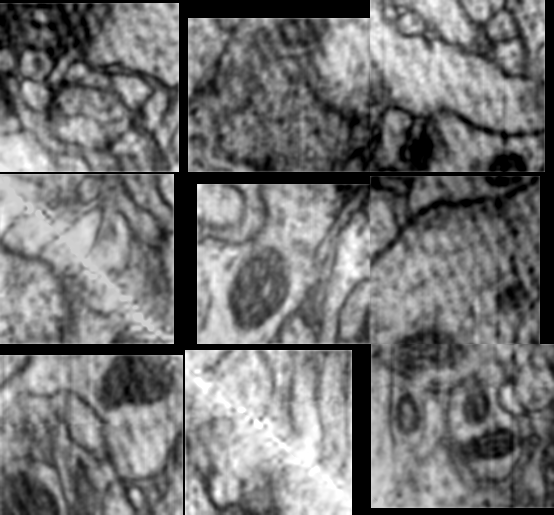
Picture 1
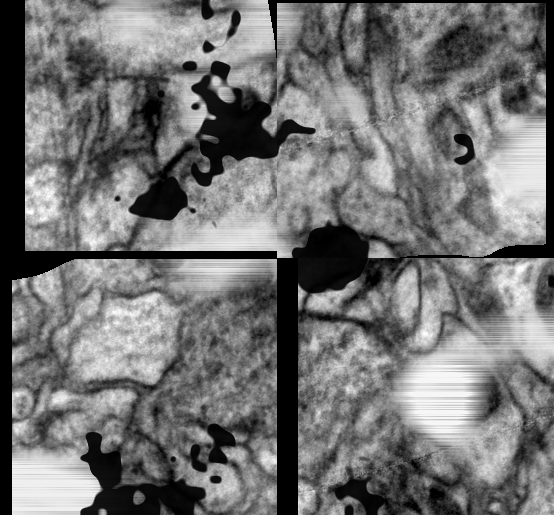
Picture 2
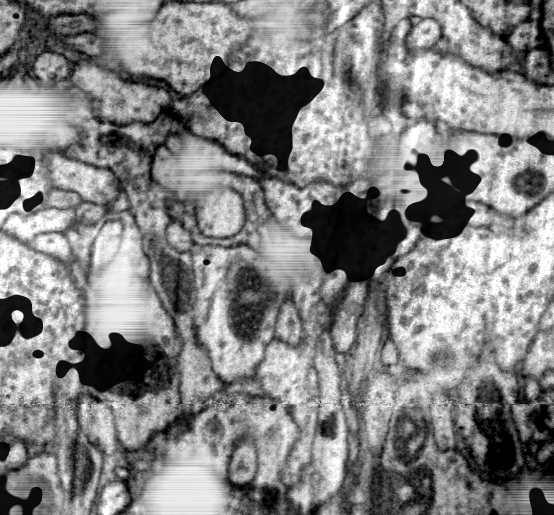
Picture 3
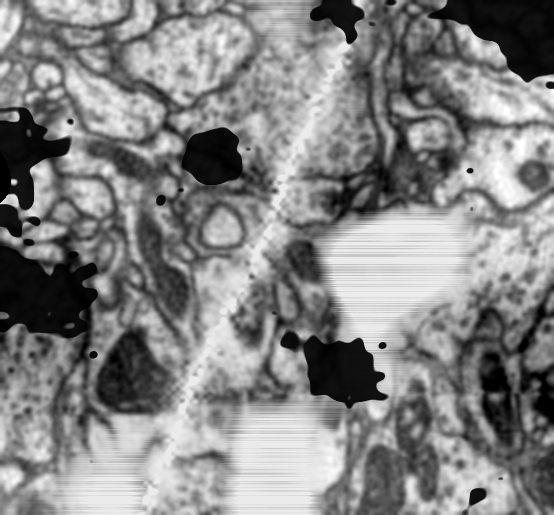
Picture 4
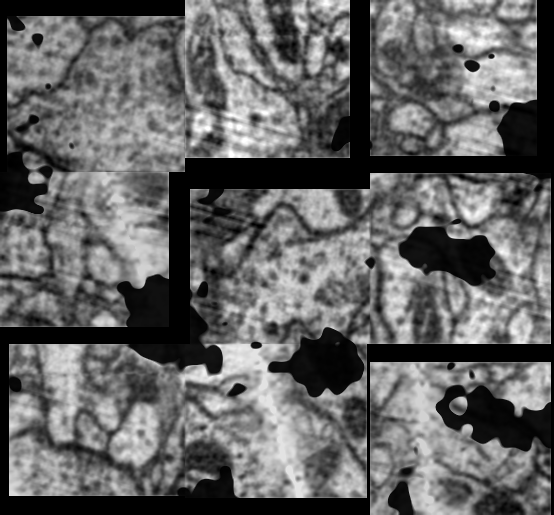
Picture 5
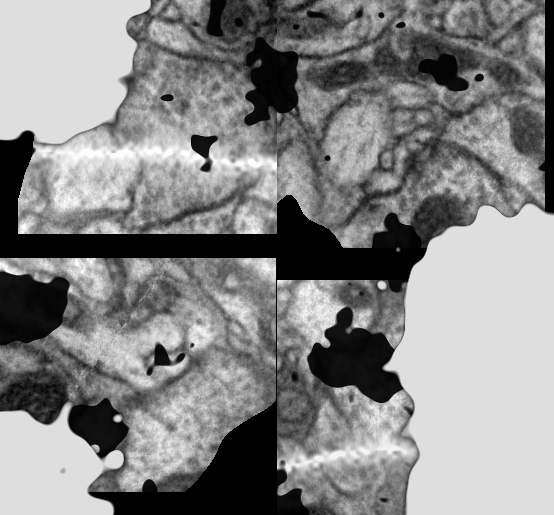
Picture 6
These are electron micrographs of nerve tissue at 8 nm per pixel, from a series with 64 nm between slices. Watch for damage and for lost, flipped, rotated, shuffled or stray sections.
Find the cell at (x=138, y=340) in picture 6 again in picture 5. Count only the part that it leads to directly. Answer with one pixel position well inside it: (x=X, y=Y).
(x=412, y=298)

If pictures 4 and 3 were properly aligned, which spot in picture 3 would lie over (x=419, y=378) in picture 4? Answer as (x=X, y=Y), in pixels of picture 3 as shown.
(x=415, y=388)

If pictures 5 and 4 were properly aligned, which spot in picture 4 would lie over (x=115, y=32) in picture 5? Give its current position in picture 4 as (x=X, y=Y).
(x=292, y=39)

